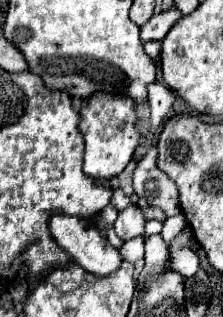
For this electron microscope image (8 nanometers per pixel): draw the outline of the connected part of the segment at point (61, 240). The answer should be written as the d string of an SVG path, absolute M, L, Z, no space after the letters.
M52 214L48 226L56 244L68 252L76 264L92 274L106 276L110 272L116 272L122 260L118 256L118 250L108 244L108 240L94 228L96 226L88 220L64 214Z

